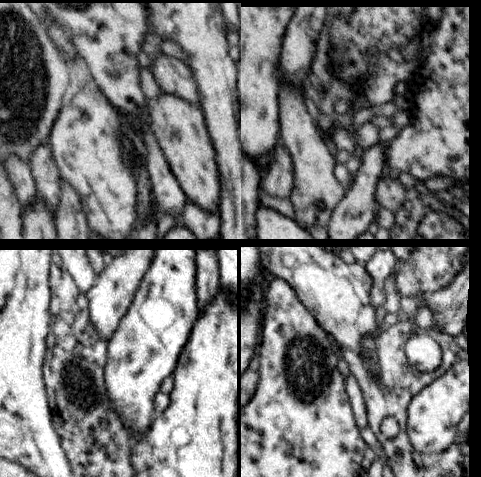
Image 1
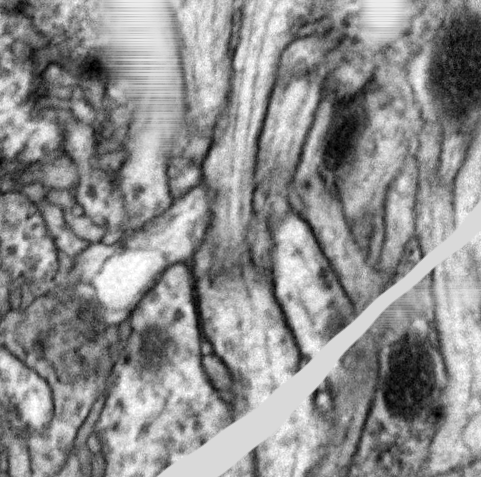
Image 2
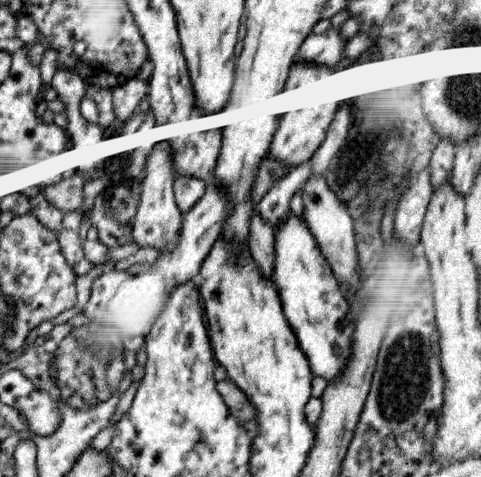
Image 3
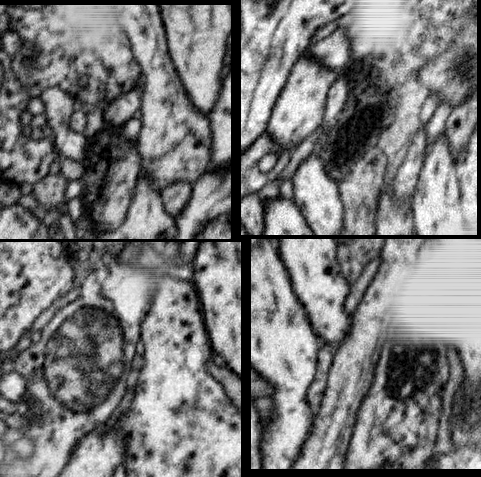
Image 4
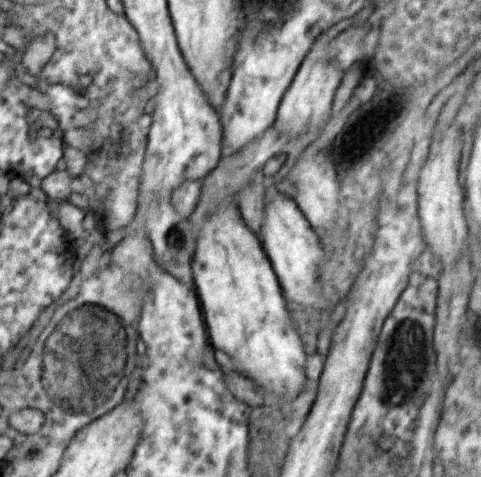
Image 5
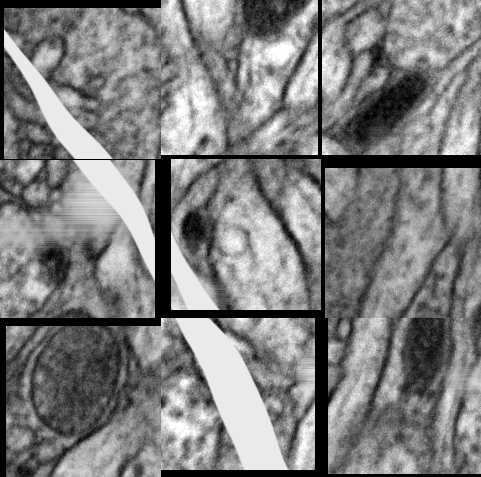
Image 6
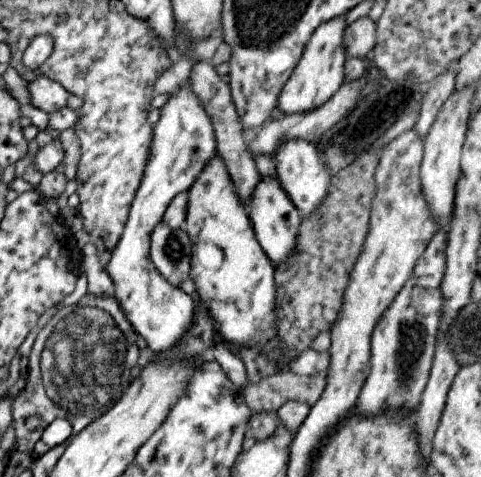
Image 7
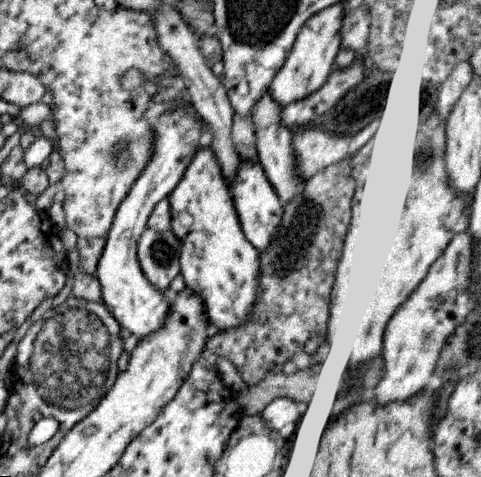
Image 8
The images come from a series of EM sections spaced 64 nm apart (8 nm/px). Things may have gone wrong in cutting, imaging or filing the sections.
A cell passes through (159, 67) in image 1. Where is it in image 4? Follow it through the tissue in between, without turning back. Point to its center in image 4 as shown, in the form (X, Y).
(334, 52)

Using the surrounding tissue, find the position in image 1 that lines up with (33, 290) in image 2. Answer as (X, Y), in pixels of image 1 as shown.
(419, 313)

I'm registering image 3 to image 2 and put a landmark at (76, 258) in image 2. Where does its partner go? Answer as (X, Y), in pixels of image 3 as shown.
(93, 286)

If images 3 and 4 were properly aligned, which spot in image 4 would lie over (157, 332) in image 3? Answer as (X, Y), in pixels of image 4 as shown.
(154, 321)

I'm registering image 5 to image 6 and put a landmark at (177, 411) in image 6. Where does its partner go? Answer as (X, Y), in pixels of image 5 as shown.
(205, 404)

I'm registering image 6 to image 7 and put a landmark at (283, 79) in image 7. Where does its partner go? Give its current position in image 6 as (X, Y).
(287, 69)

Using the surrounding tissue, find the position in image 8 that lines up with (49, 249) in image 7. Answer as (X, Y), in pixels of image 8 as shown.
(36, 246)

